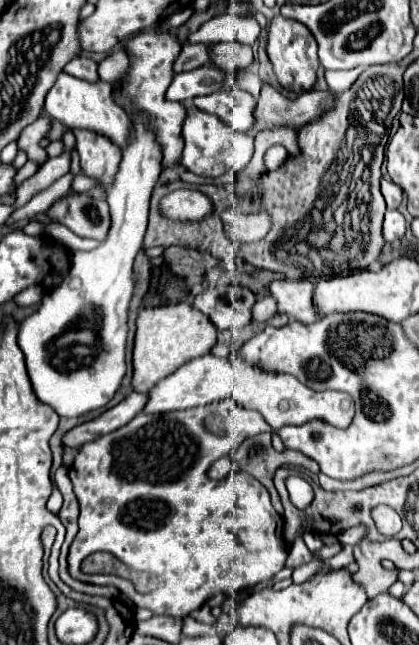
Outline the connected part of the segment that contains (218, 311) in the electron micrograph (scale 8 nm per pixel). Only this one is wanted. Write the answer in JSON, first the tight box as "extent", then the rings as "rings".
{"extent":[193,286,257,330],"rings":[[[215,286],[195,296],[193,306],[213,320],[219,330],[245,328],[253,322],[253,306],[257,298],[245,286]]]}

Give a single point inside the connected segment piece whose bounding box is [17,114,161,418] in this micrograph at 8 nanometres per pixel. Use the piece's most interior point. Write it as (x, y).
(99, 282)

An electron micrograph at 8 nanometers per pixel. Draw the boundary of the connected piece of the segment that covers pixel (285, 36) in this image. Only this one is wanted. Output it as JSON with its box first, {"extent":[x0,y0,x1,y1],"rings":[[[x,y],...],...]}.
{"extent":[267,14,319,92],"rings":[[[277,14],[271,22],[269,22],[269,38],[267,38],[267,56],[273,64],[273,72],[277,76],[277,82],[281,88],[289,90],[289,92],[307,92],[313,90],[315,82],[317,82],[317,68],[319,68],[319,60],[317,60],[317,42],[311,36],[311,32],[289,18],[283,18],[281,14]]]}

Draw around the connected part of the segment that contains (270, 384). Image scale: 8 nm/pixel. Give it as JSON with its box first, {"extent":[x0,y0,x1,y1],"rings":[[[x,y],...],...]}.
{"extent":[143,354,355,438],"rings":[[[207,354],[183,364],[177,372],[157,382],[157,386],[149,392],[149,404],[143,412],[173,412],[197,408],[213,402],[221,402],[225,398],[233,398],[241,408],[259,412],[265,422],[273,428],[273,438],[277,430],[283,426],[299,426],[313,418],[327,420],[335,428],[346,429],[355,415],[353,398],[345,392],[325,390],[313,392],[305,384],[301,384],[291,374],[277,374],[261,370],[259,366],[249,364],[239,354],[231,354],[229,358],[219,358],[215,354]]]}

